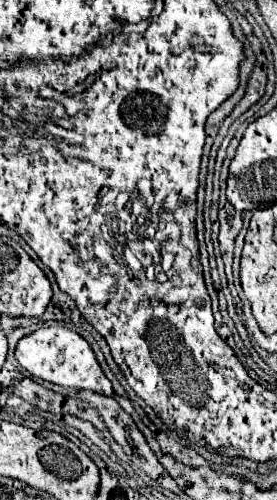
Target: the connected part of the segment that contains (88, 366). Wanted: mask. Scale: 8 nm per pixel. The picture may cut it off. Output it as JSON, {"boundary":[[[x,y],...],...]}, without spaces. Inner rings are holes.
{"boundary":[[[42,327],[24,339],[18,341],[16,347],[16,359],[18,363],[34,377],[40,377],[44,381],[62,385],[62,387],[76,387],[76,389],[92,389],[100,395],[114,395],[112,383],[100,369],[100,363],[96,361],[96,355],[90,347],[90,343],[81,337],[74,329],[68,327]]]}

